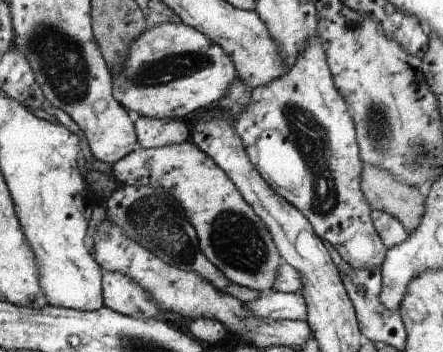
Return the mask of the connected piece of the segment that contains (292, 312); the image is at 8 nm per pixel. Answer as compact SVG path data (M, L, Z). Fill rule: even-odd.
M273 292L245 304L258 318L307 321L305 298L301 292Z

